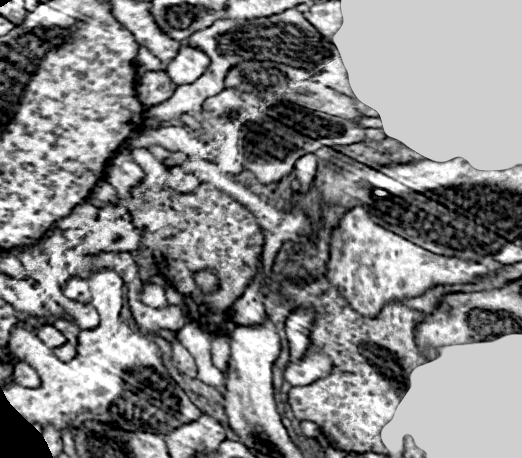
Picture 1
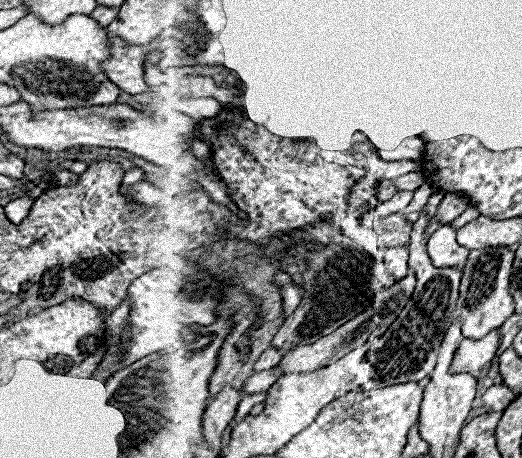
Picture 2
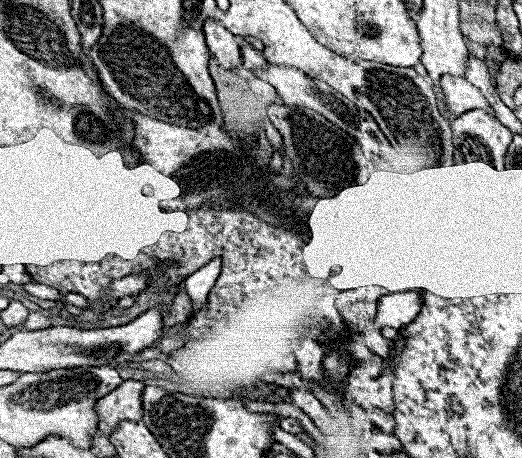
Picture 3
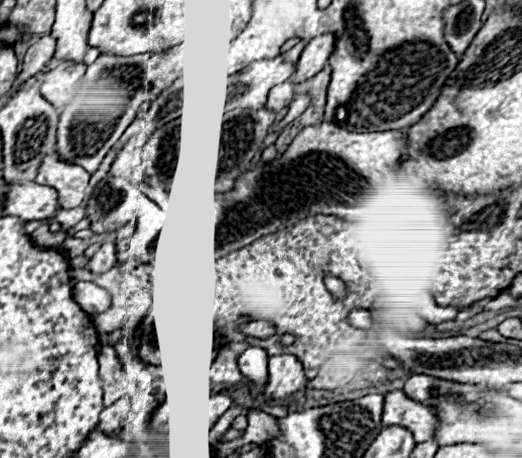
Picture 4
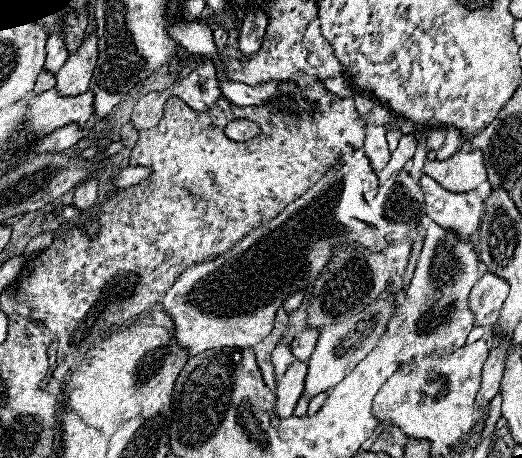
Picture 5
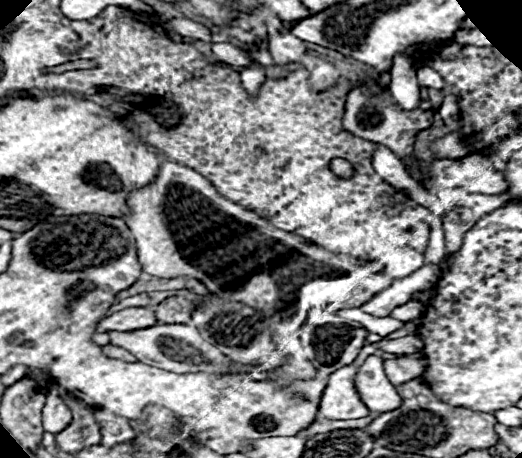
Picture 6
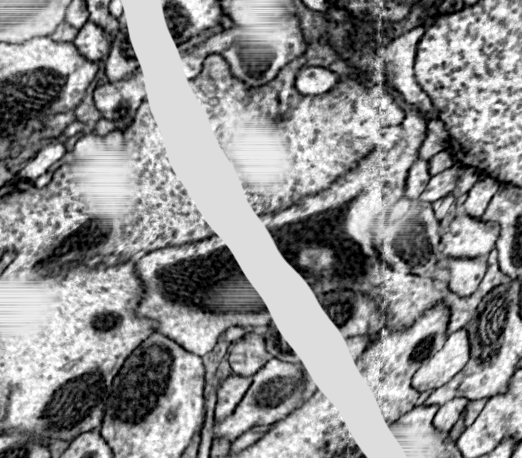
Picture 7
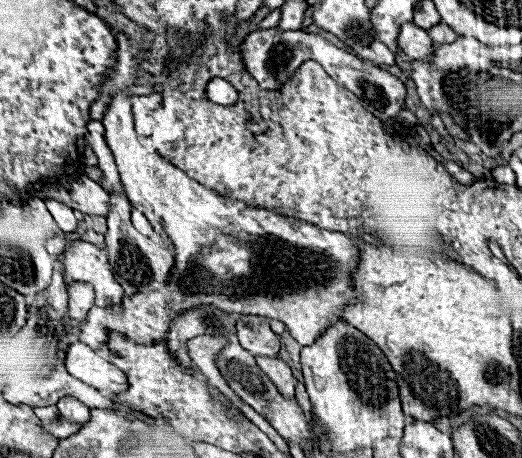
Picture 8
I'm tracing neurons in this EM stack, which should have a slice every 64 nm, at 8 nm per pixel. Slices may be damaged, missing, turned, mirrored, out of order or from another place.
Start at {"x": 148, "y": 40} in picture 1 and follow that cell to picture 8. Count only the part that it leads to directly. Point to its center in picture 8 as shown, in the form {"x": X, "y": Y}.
{"x": 85, "y": 262}

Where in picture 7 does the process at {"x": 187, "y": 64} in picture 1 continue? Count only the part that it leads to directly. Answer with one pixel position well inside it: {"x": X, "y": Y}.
{"x": 466, "y": 275}

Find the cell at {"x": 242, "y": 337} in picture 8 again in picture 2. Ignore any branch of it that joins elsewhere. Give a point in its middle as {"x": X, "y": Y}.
{"x": 270, "y": 360}

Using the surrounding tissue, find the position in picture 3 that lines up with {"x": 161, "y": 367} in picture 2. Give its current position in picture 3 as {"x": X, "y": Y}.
{"x": 159, "y": 97}

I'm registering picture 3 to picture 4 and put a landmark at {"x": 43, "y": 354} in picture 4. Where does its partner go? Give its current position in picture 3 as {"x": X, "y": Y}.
{"x": 455, "y": 366}

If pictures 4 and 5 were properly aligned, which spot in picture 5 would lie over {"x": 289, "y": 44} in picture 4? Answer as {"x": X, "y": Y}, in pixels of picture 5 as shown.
{"x": 317, "y": 403}

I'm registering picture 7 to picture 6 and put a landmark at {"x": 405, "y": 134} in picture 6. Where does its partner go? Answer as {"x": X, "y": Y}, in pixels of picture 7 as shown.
{"x": 295, "y": 44}

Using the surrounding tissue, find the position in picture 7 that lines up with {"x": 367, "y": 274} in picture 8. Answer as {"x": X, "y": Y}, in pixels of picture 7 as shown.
{"x": 140, "y": 283}

